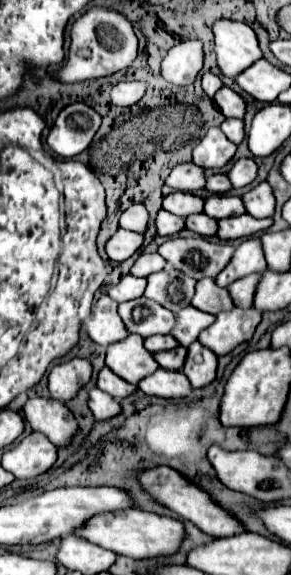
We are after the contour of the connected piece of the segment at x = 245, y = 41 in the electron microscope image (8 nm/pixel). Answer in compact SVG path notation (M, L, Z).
M217 20L213 24L213 34L217 66L225 76L235 78L235 74L261 58L257 36L245 22Z

